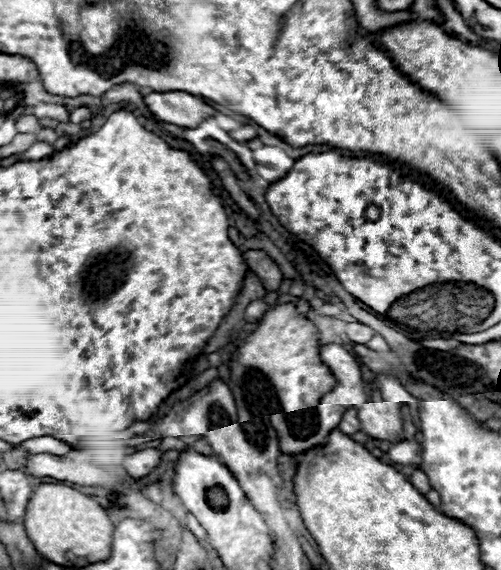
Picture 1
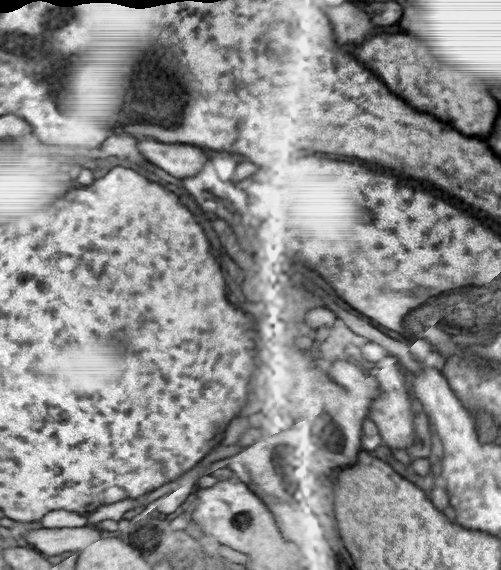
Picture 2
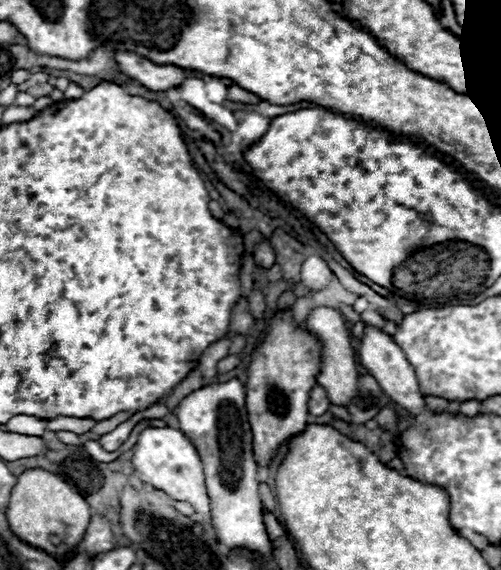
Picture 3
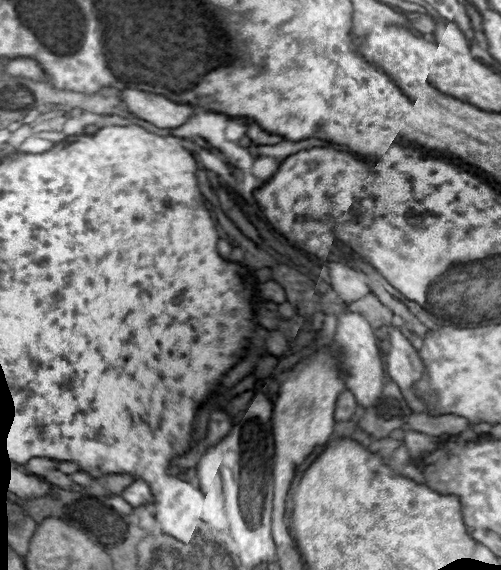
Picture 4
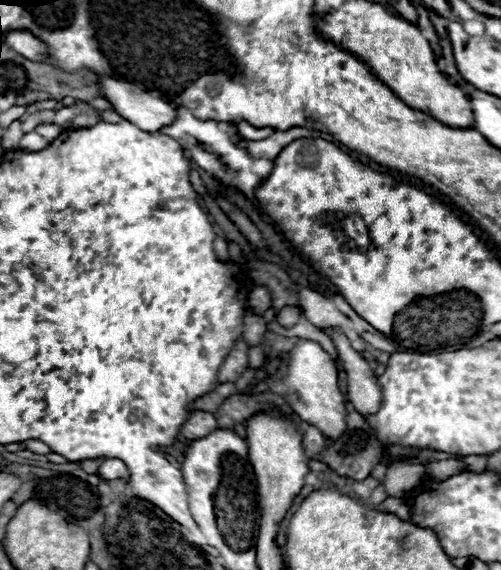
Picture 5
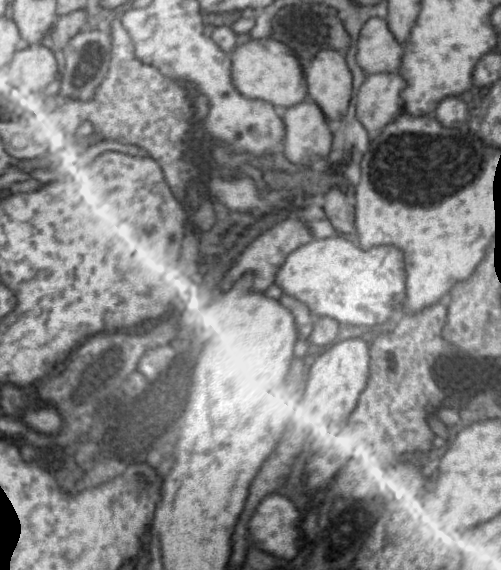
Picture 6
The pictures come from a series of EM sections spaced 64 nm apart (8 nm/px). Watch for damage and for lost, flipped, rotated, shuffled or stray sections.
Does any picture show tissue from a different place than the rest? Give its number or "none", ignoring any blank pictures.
6

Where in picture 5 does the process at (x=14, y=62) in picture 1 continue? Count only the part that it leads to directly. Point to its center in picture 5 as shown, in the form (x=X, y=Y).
(x=32, y=48)

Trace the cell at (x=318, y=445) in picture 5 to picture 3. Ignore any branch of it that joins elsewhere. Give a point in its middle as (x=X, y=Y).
(x=319, y=402)

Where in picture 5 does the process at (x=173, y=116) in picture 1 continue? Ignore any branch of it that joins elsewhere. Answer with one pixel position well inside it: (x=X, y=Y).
(x=150, y=114)

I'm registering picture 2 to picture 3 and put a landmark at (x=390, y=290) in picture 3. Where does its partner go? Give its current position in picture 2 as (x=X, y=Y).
(x=404, y=338)

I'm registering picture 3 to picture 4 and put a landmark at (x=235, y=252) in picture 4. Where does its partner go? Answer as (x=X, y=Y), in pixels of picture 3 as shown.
(x=227, y=216)

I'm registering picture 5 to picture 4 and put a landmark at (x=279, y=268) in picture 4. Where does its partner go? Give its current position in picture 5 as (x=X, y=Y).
(x=275, y=270)

